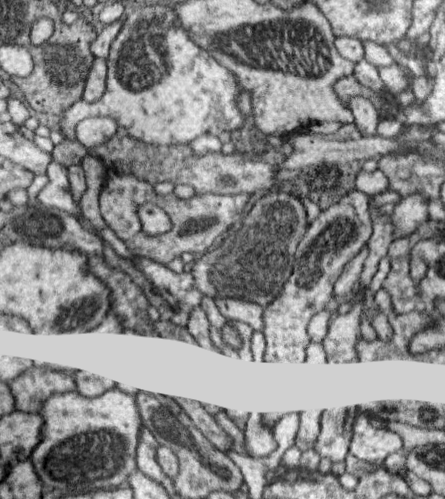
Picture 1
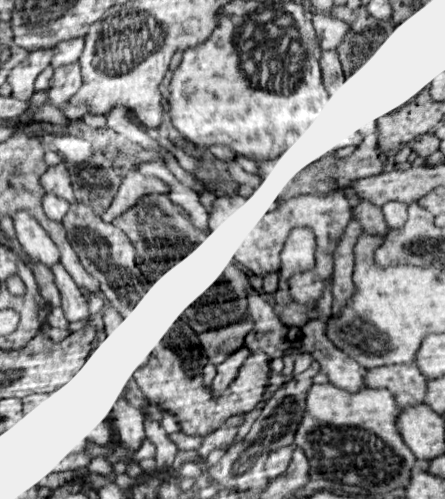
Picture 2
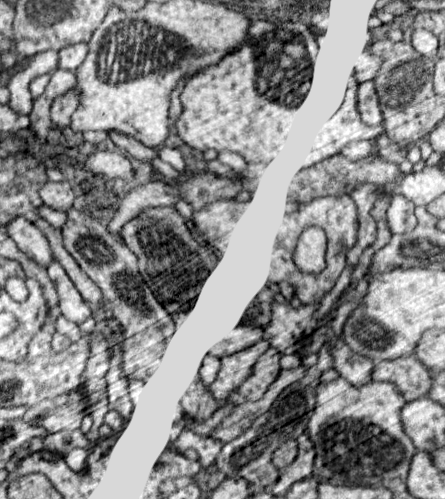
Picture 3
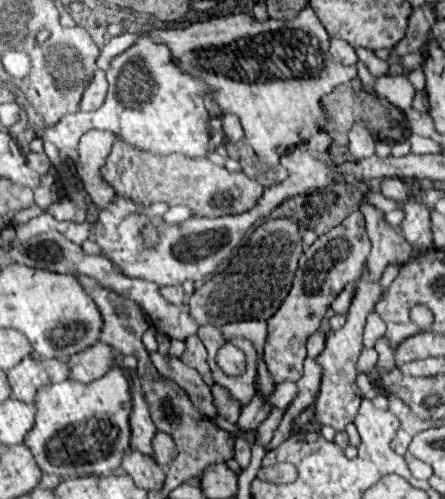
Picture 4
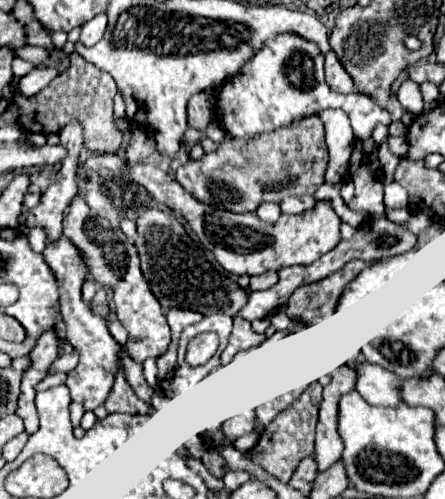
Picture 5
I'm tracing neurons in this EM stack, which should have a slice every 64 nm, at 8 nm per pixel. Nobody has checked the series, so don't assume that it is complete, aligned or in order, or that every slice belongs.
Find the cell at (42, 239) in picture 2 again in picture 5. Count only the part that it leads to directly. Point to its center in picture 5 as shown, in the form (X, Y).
(10, 208)

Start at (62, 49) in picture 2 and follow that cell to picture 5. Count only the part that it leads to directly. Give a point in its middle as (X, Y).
(92, 33)

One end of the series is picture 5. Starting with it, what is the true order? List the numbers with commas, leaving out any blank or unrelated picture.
5, 4, 1, 3, 2

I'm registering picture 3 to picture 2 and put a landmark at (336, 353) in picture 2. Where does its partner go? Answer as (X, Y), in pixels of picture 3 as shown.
(341, 349)

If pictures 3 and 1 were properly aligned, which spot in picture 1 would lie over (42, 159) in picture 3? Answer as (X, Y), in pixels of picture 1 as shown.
(383, 149)

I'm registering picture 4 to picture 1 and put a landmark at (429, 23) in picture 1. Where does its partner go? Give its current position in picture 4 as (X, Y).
(428, 35)

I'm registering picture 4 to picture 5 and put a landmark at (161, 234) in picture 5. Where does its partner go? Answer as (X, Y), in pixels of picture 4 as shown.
(275, 245)

